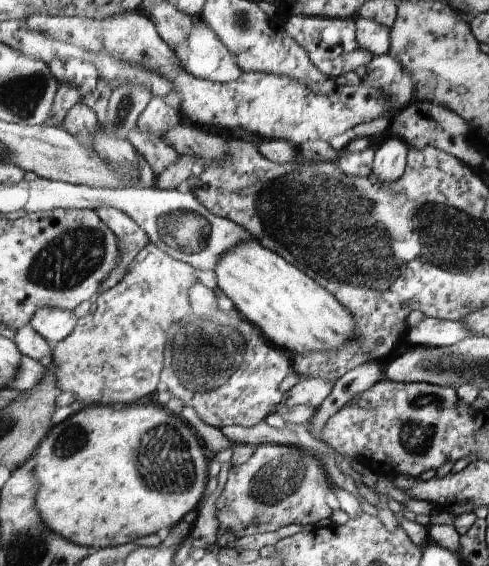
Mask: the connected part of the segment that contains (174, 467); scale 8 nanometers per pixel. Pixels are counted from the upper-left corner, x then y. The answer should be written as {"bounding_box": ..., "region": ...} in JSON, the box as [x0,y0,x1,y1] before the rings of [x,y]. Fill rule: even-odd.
{"bounding_box":[34,404,208,549],"region":[[[136,404],[125,406],[120,410],[114,410],[112,405],[92,405],[84,407],[81,411],[74,413],[61,423],[54,425],[49,435],[43,438],[38,450],[35,450],[34,459],[36,464],[36,478],[38,478],[38,494],[36,494],[36,508],[38,514],[42,514],[42,524],[46,524],[46,528],[54,530],[58,536],[76,542],[80,546],[90,546],[90,548],[103,549],[108,547],[122,546],[138,538],[146,538],[156,534],[162,528],[171,529],[180,521],[184,520],[186,514],[190,514],[192,510],[197,510],[200,506],[200,500],[204,496],[206,490],[206,482],[208,482],[208,460],[206,458],[206,446],[202,444],[202,440],[196,436],[196,432],[190,428],[190,424],[186,424],[184,418],[178,418],[174,414],[170,414],[164,406],[158,404]]]}

